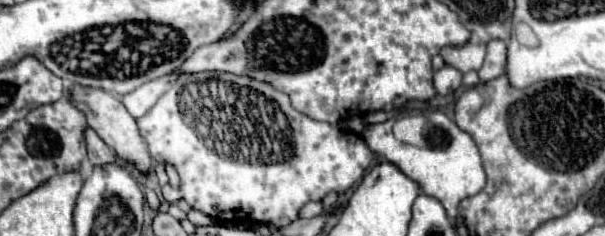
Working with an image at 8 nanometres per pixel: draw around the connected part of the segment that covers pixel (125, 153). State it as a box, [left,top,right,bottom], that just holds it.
[70,87,152,175]

